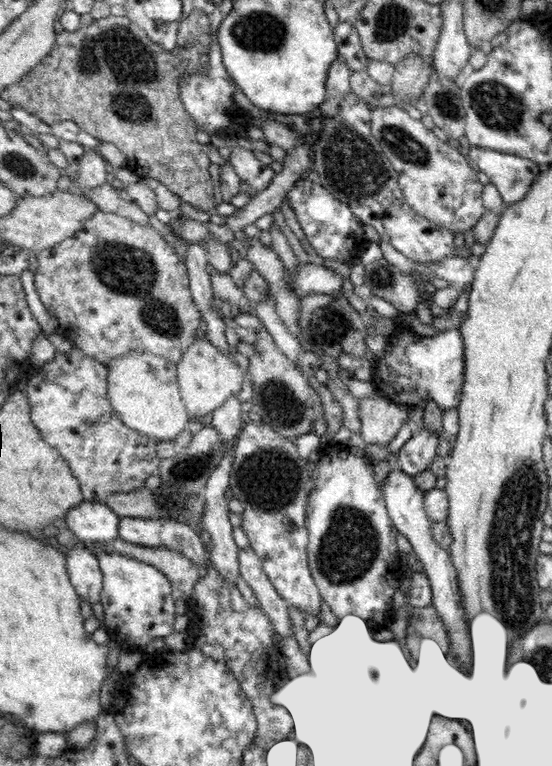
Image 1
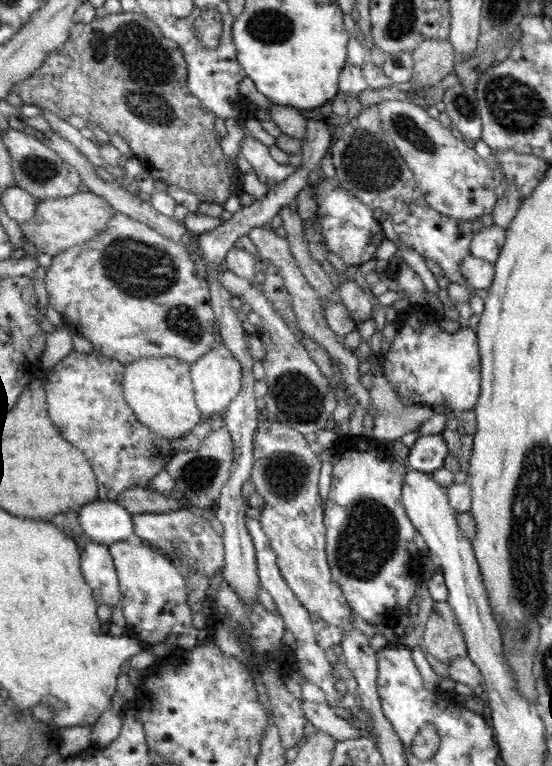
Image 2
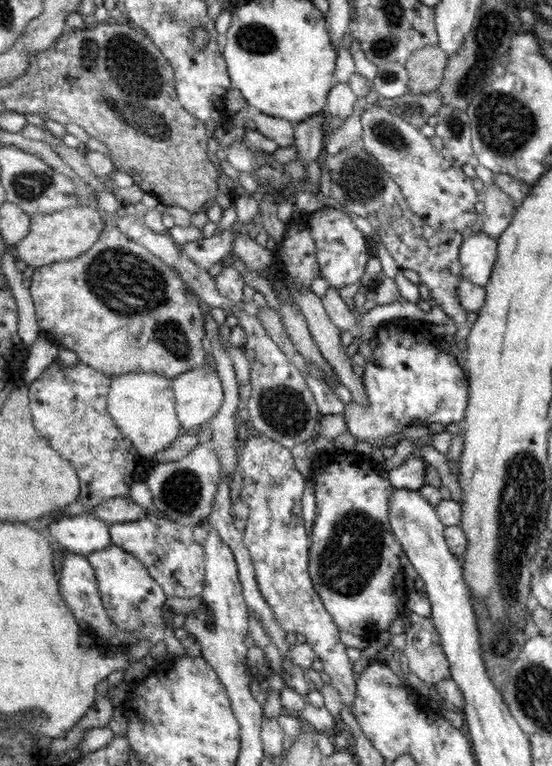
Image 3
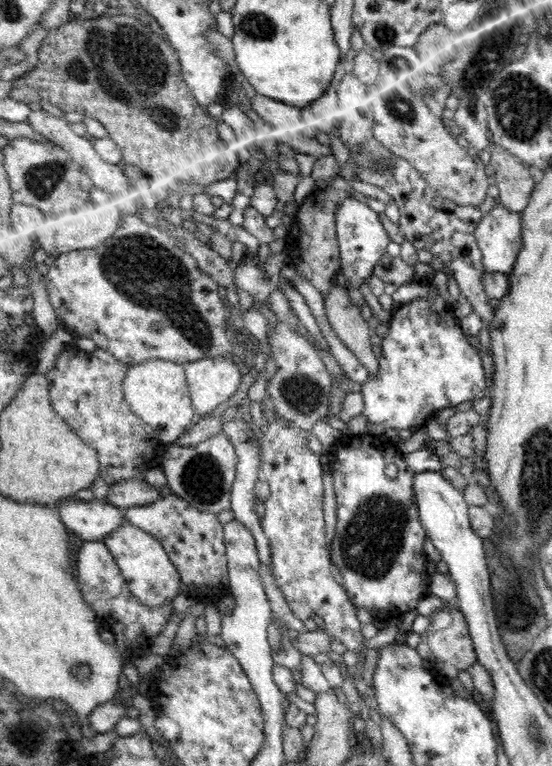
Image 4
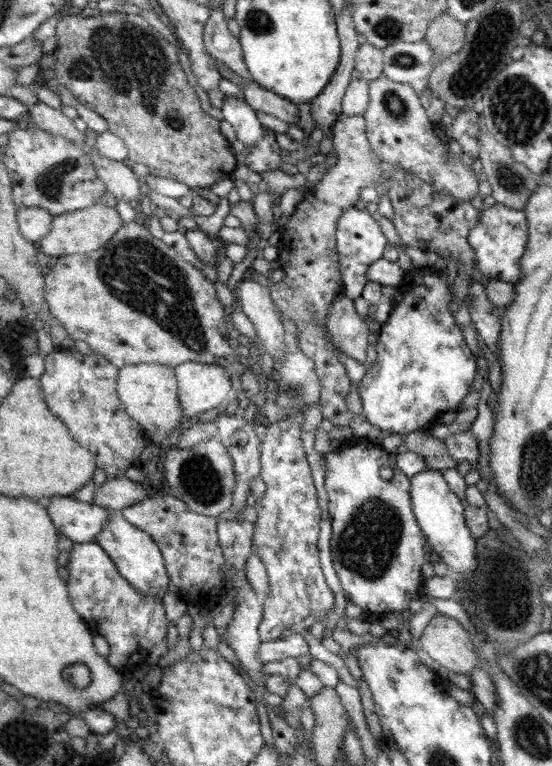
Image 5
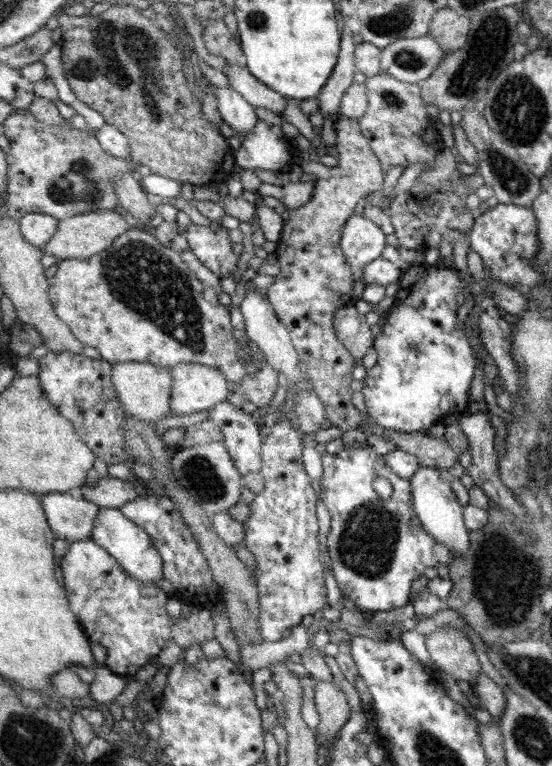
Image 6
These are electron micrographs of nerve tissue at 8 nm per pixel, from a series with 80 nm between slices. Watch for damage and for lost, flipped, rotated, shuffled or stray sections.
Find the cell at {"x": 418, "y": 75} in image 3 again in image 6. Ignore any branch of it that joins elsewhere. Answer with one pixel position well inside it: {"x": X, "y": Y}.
{"x": 449, "y": 28}

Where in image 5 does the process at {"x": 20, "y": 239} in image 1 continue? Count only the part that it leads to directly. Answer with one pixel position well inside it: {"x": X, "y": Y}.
{"x": 87, "y": 231}

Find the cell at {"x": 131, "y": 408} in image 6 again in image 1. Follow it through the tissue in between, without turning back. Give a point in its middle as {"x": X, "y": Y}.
{"x": 144, "y": 388}

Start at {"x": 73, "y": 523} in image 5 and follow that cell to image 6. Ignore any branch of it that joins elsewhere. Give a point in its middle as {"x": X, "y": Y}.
{"x": 73, "y": 518}

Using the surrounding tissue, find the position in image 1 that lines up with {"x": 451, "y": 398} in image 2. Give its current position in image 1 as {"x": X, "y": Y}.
{"x": 435, "y": 403}

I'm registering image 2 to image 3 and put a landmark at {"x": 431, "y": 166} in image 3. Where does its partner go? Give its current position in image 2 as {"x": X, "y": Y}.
{"x": 443, "y": 150}

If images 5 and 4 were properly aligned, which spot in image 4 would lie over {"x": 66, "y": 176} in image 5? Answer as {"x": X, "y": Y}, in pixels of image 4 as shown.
{"x": 62, "y": 178}

